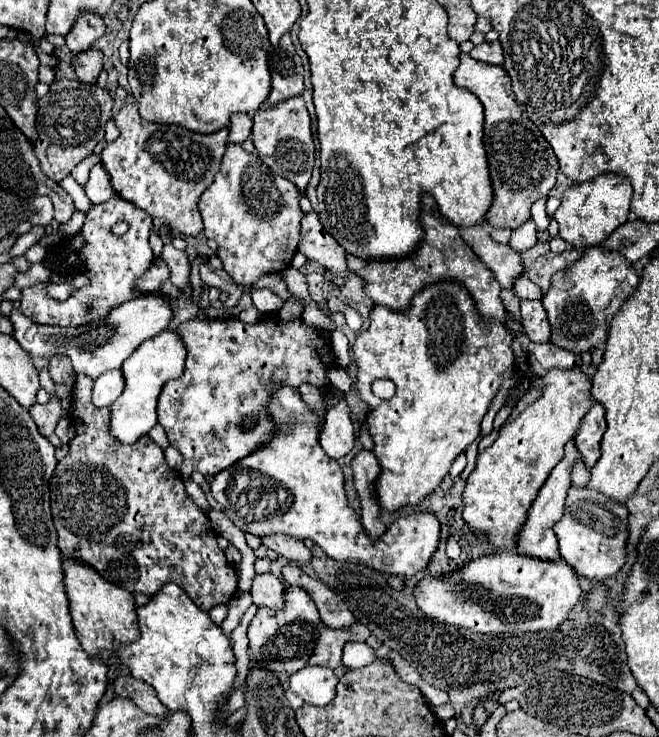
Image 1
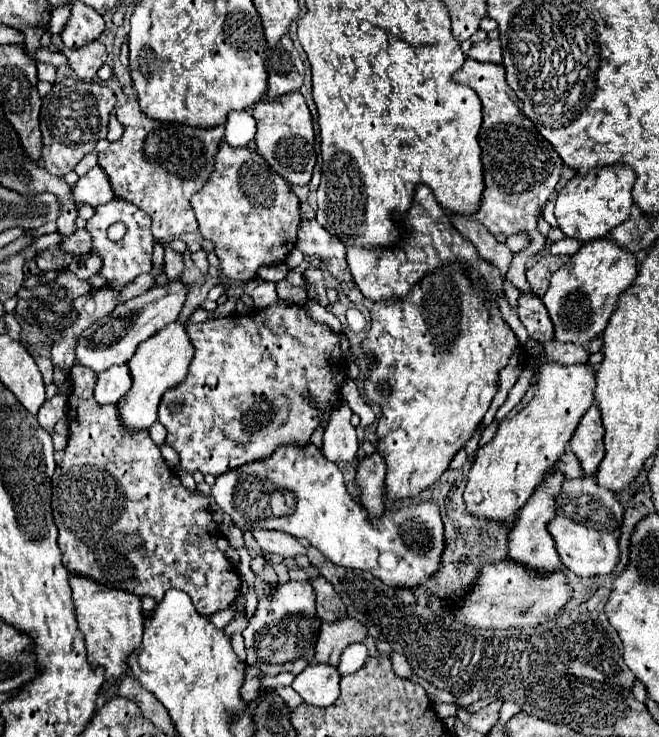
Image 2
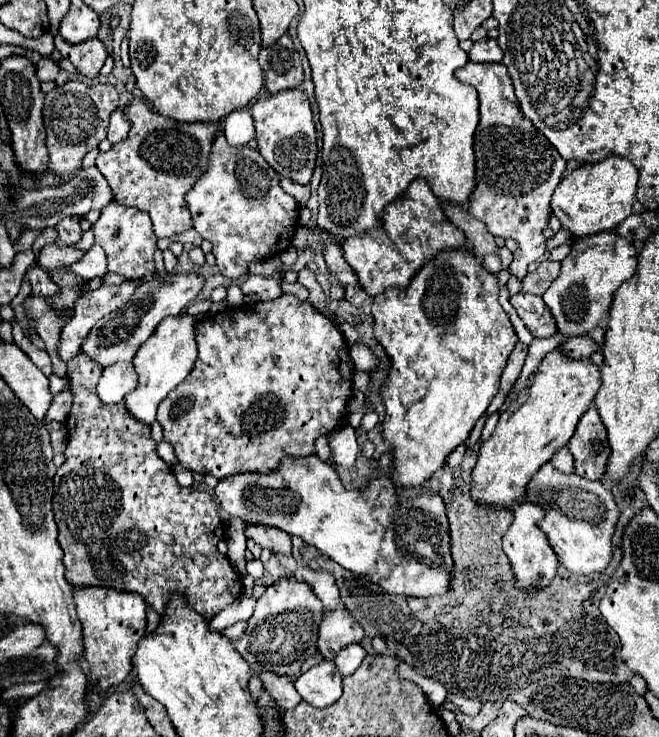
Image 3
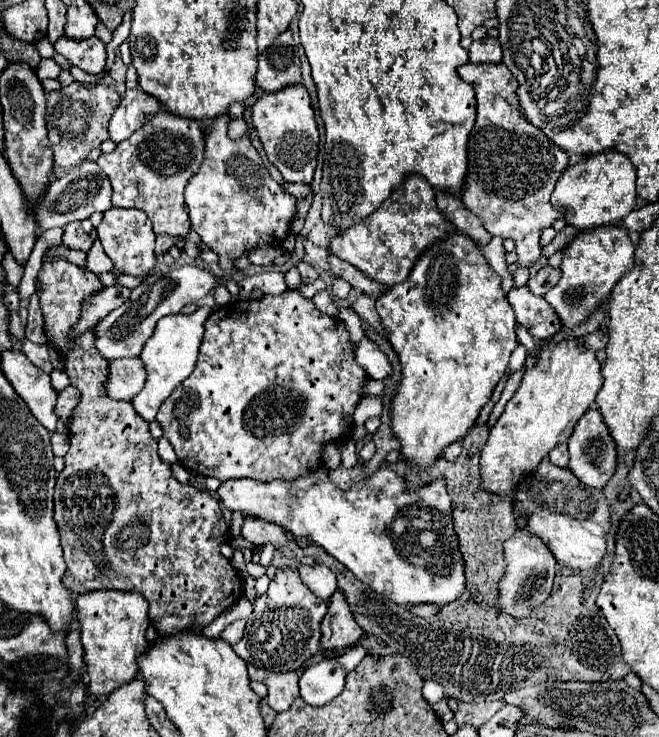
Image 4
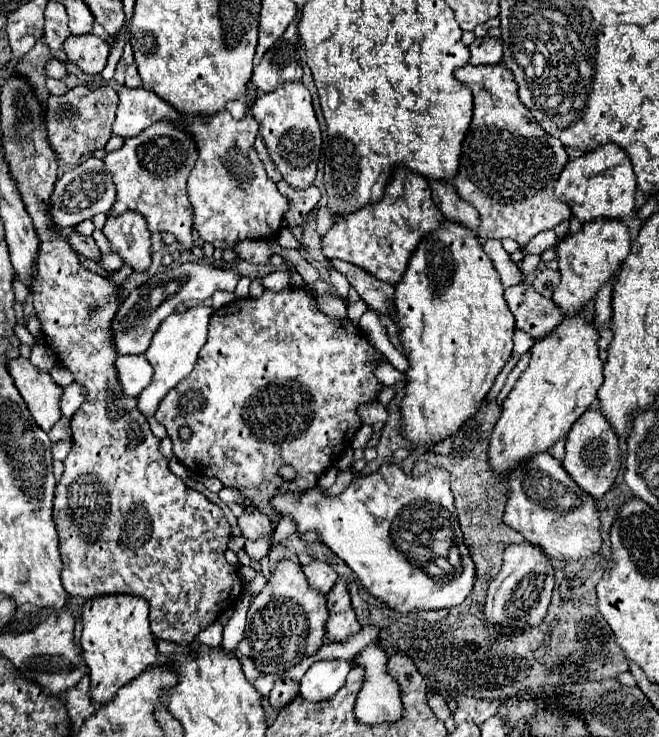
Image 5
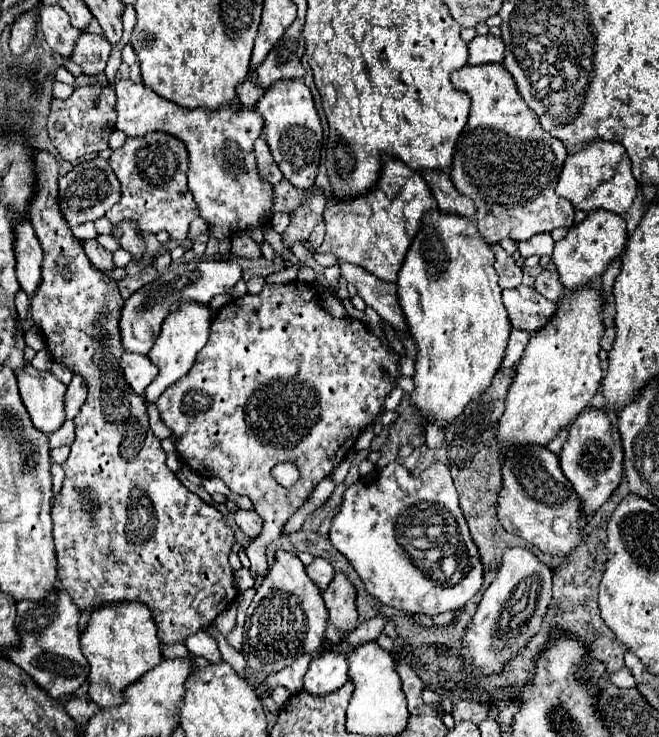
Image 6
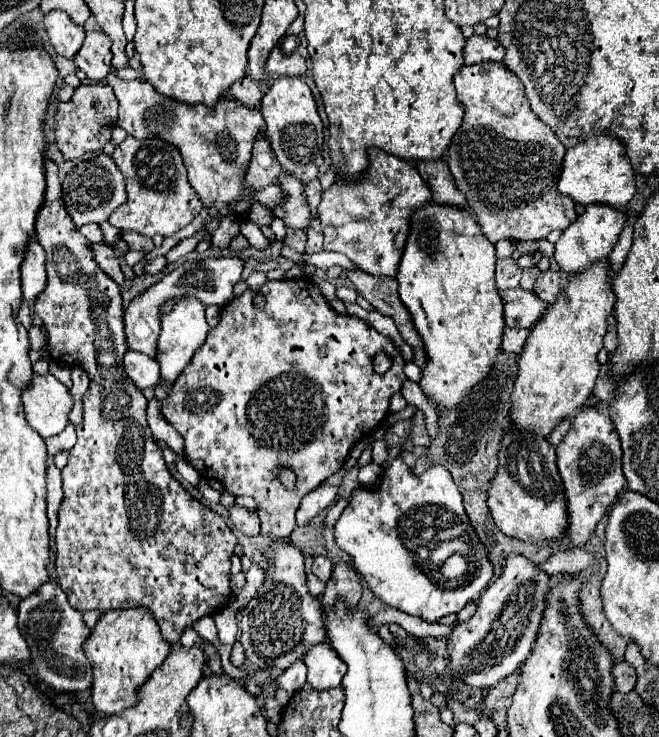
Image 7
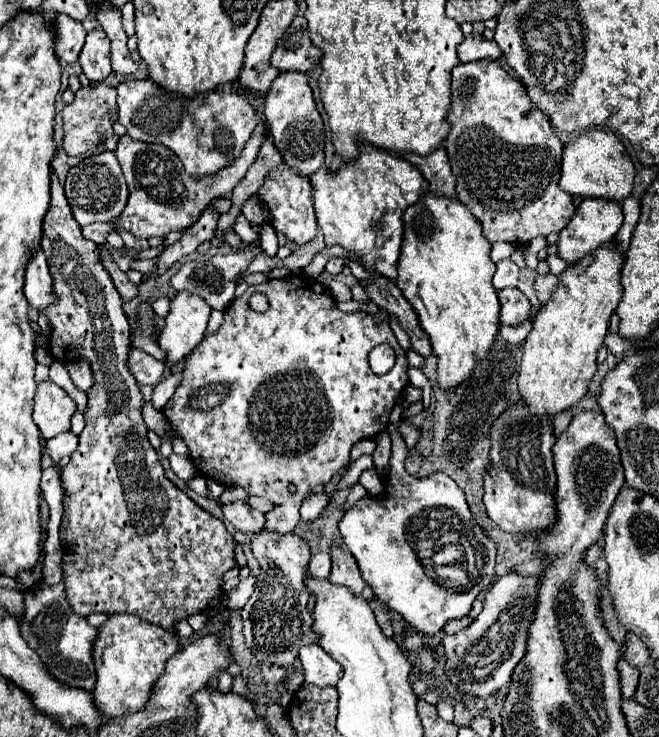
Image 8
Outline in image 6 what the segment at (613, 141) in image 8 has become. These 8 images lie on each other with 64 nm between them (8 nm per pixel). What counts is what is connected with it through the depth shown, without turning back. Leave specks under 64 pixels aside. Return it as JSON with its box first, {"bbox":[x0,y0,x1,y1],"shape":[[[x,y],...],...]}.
{"bbox":[556,142,638,214],"shape":[[[592,142],[578,154],[570,154],[564,162],[560,180],[556,184],[556,194],[570,200],[576,210],[586,214],[594,210],[610,210],[614,214],[626,214],[636,198],[638,182],[630,170],[630,158],[618,142]]]}

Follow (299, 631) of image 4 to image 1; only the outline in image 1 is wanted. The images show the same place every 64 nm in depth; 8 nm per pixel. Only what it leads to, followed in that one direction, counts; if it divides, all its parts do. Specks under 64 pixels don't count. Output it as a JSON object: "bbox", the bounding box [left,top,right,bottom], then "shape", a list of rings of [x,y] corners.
{"bbox":[248,586,320,672],"shape":[[[290,586],[286,588],[286,608],[284,610],[270,610],[270,608],[258,608],[254,620],[248,628],[250,638],[250,650],[258,666],[264,666],[272,672],[296,672],[308,664],[308,658],[312,656],[316,638],[320,628],[320,616],[312,602],[312,598],[306,594],[304,588]]]}

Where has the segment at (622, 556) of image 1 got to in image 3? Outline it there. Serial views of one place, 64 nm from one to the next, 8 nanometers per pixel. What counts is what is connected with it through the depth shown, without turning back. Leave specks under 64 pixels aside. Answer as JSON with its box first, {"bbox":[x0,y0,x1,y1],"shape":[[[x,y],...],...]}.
{"bbox":[524,464,620,574],"shape":[[[544,464],[528,484],[524,500],[544,506],[546,516],[540,522],[540,528],[548,536],[550,546],[566,570],[572,574],[592,574],[606,570],[614,554],[612,536],[620,516],[608,486],[604,486],[600,480],[588,480],[578,474],[562,474],[552,464]]]}

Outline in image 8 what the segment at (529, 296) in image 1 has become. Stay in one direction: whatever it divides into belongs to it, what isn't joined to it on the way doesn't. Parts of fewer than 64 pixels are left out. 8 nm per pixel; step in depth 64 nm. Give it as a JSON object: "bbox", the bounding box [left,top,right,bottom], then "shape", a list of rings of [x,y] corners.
{"bbox":[444,60,576,244],"shape":[[[480,60],[480,62],[472,62],[472,64],[458,64],[454,70],[452,70],[452,112],[450,112],[450,120],[452,120],[452,132],[448,134],[446,142],[444,142],[444,148],[448,152],[448,158],[450,158],[450,166],[452,166],[452,174],[456,176],[456,194],[458,194],[458,200],[470,208],[470,212],[478,218],[478,222],[482,224],[482,232],[484,236],[490,240],[490,242],[498,242],[498,240],[504,240],[504,242],[514,242],[514,244],[528,244],[532,238],[536,236],[548,236],[550,232],[560,232],[568,222],[570,218],[574,216],[576,212],[576,206],[572,202],[572,196],[564,190],[558,188],[558,178],[560,178],[560,162],[562,162],[562,148],[564,144],[558,140],[558,136],[554,134],[548,118],[544,114],[540,114],[540,110],[534,110],[532,108],[532,102],[526,94],[526,88],[520,80],[512,78],[502,66],[498,60]]]}

